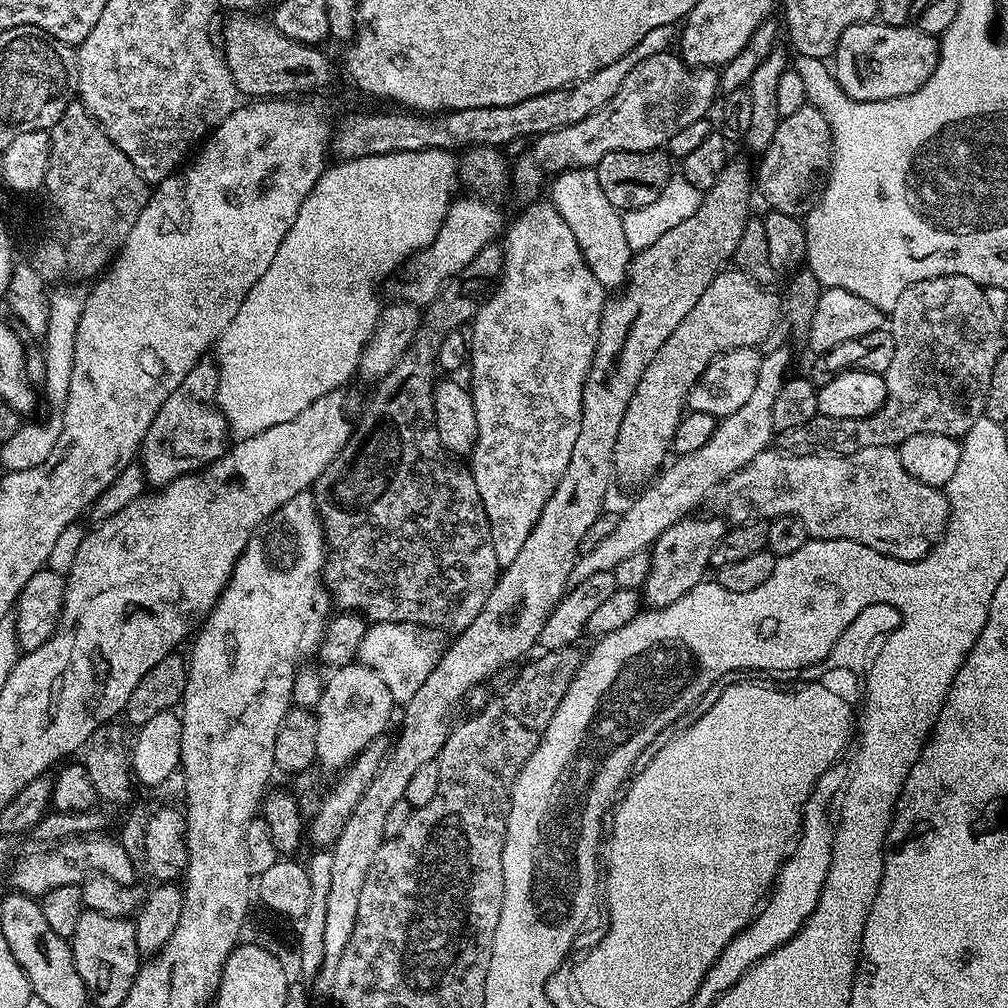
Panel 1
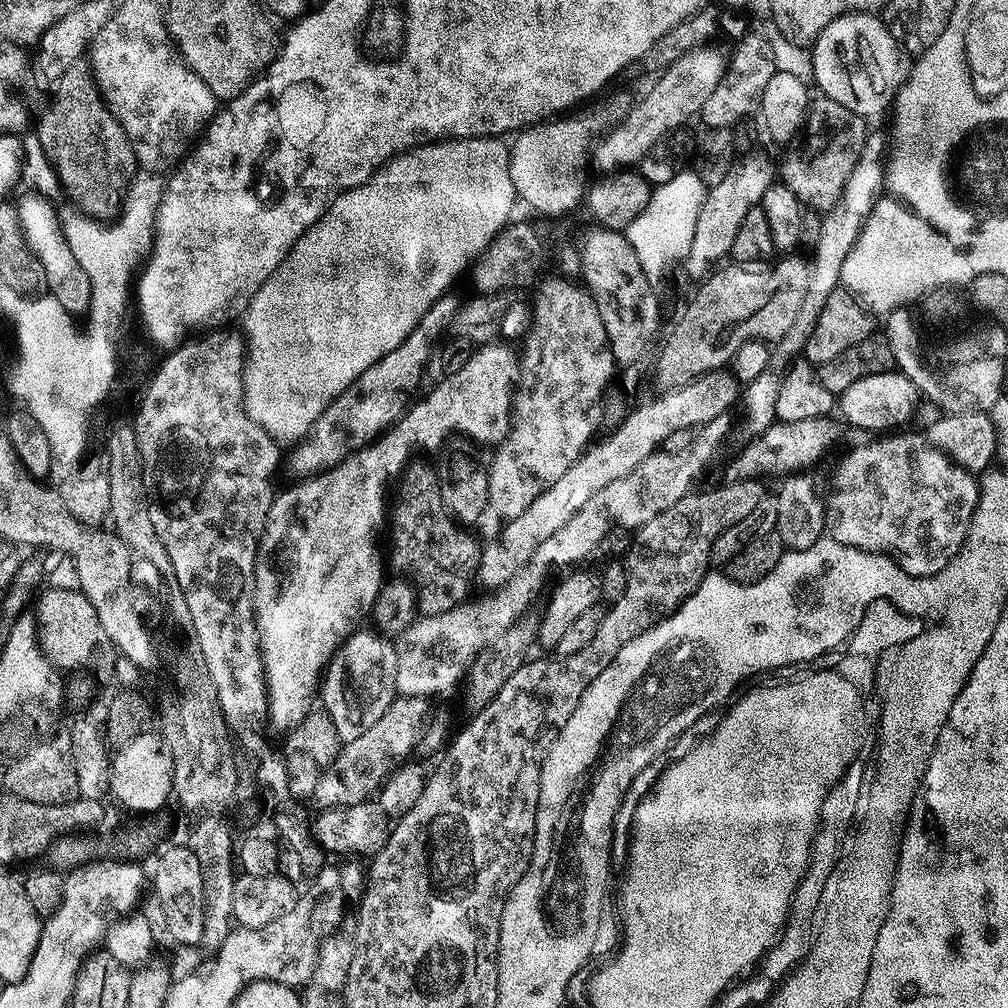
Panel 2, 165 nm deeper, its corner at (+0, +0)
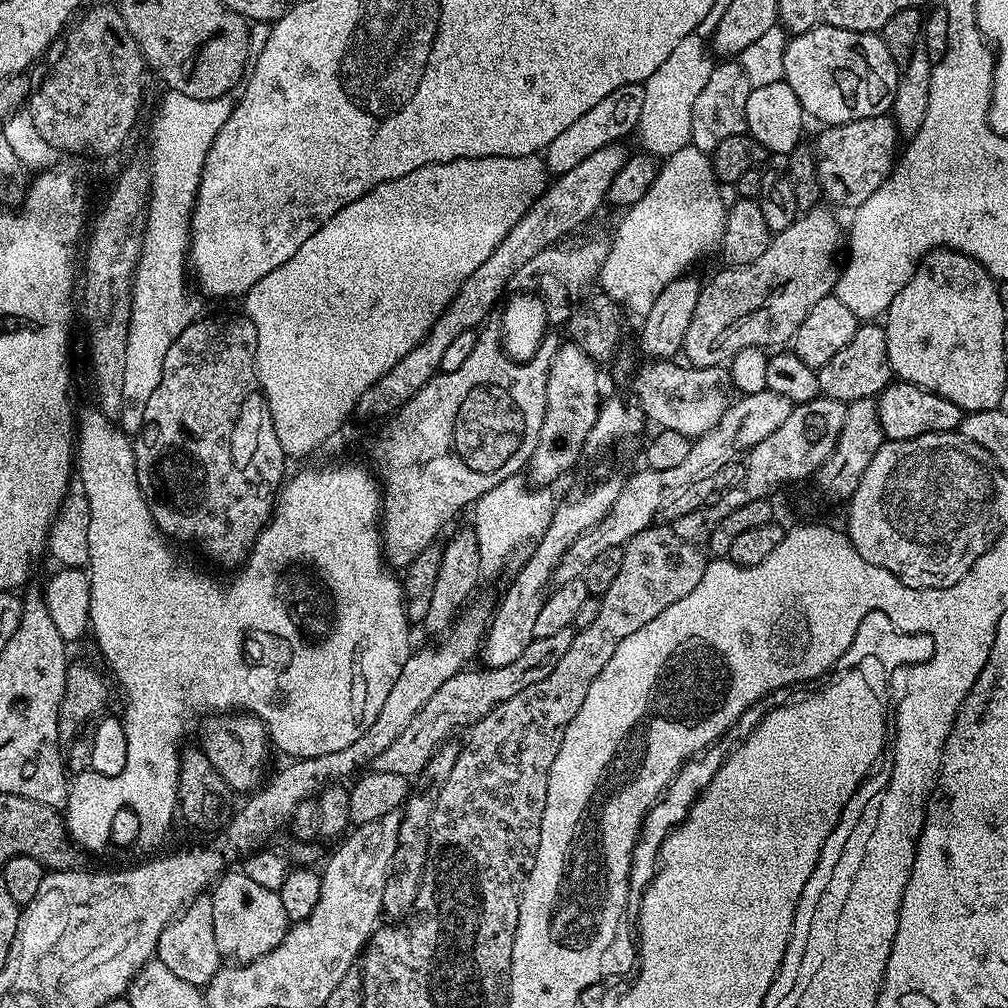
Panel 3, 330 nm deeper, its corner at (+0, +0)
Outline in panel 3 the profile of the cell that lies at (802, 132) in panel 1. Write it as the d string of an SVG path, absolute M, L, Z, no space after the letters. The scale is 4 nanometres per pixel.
M885 114L851 120L845 124L833 124L823 131L814 145L820 188L826 200L829 200L829 205L837 204L840 208L855 210L892 174L898 159L896 121L891 115Z

